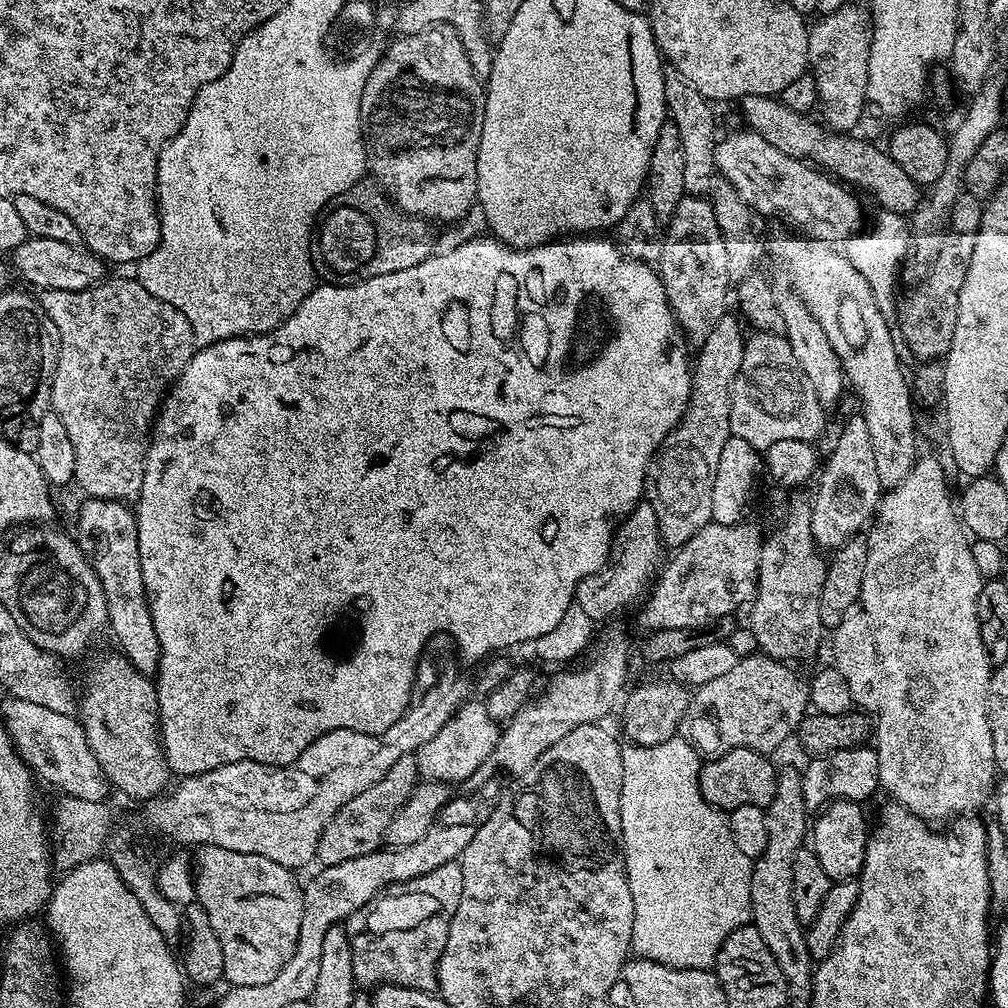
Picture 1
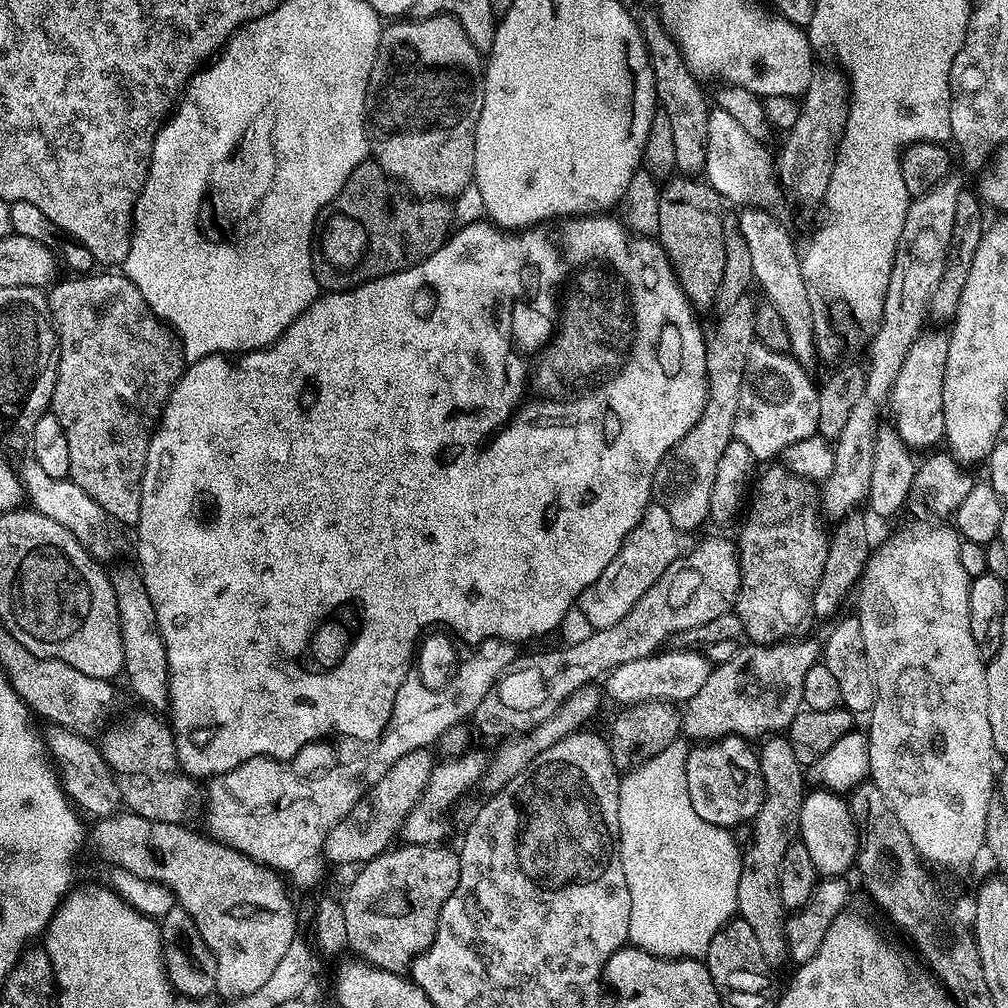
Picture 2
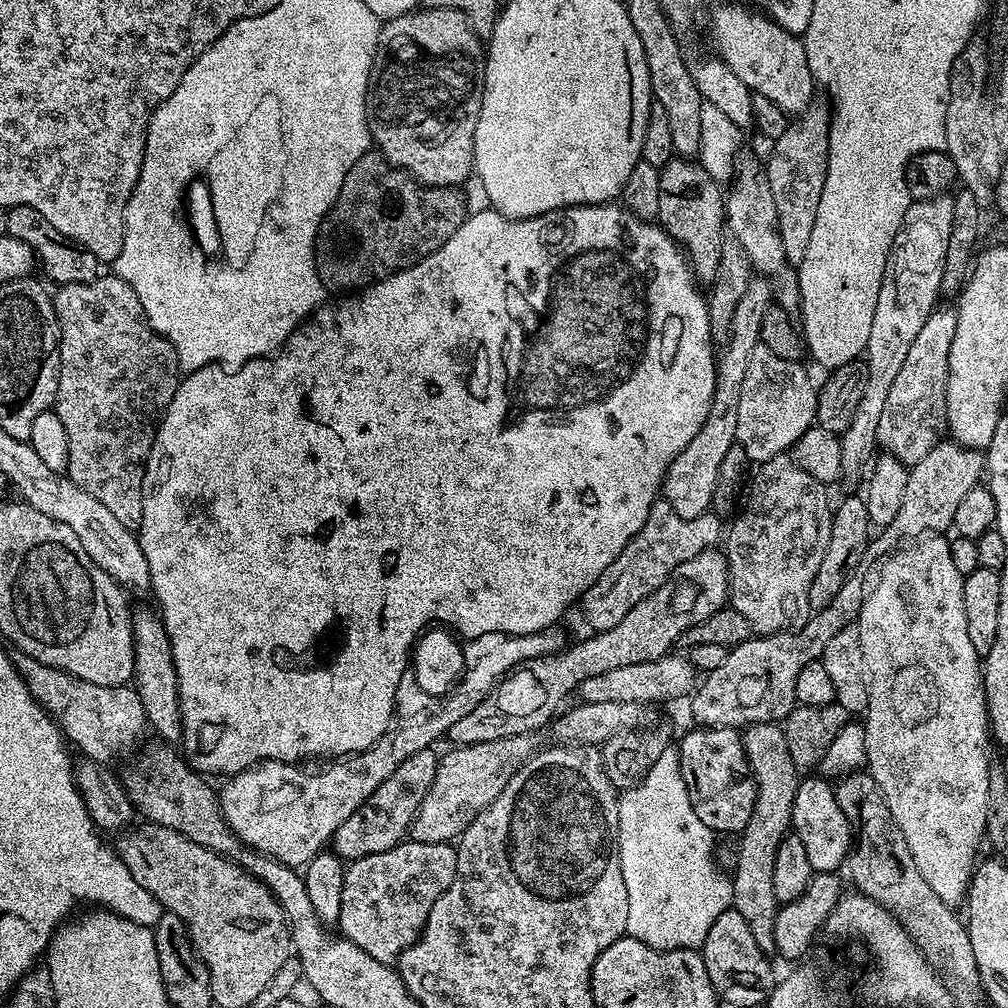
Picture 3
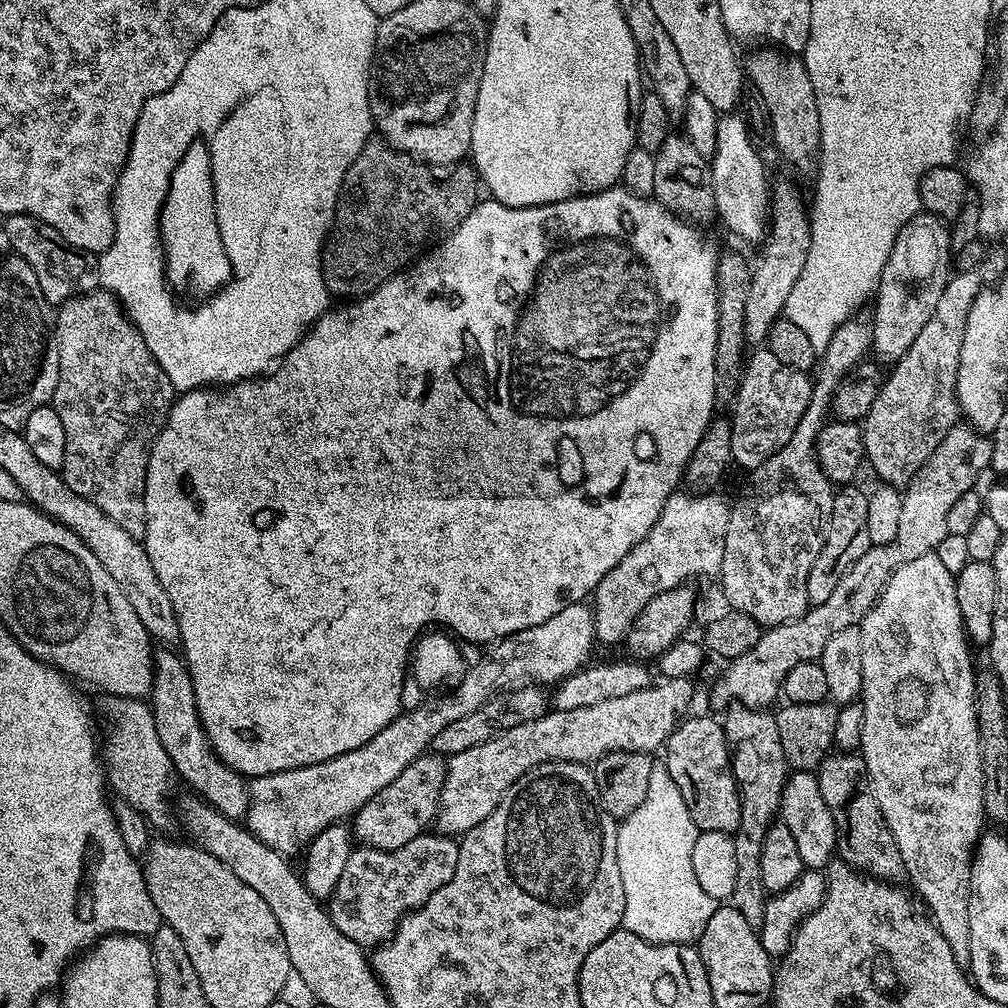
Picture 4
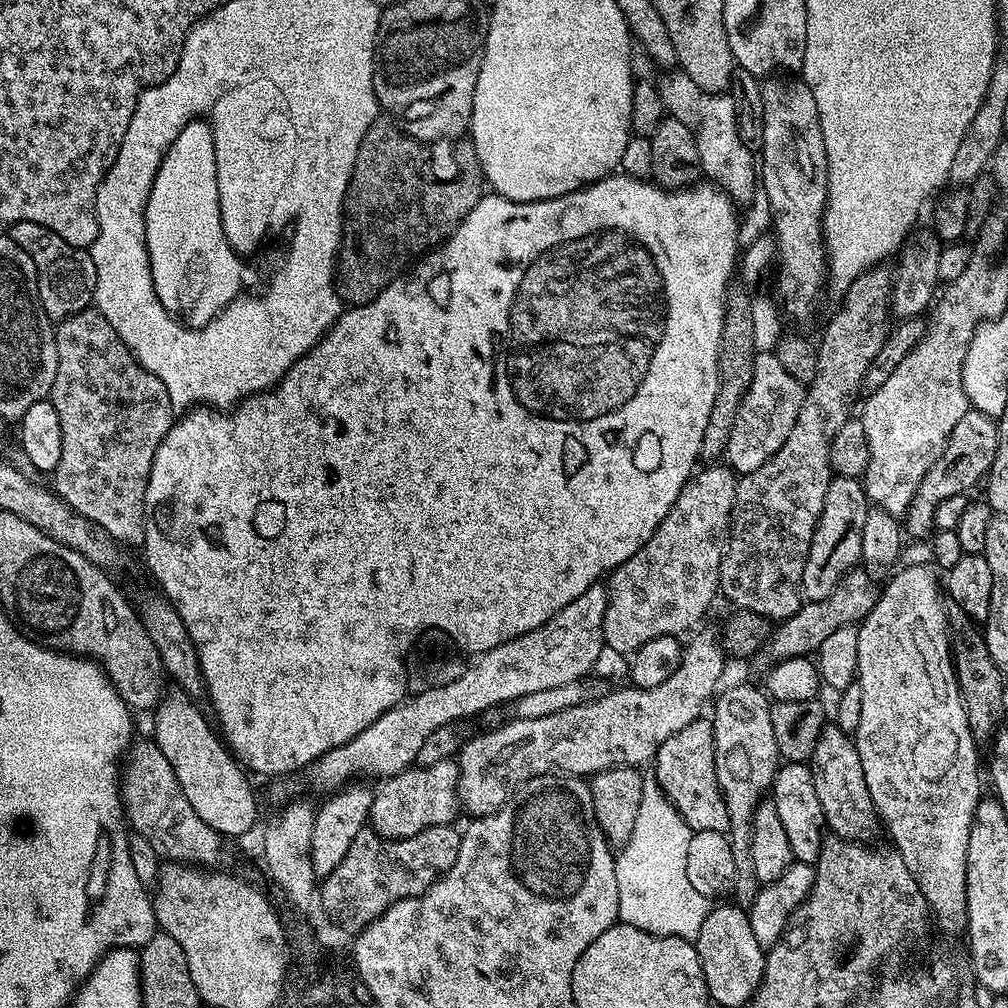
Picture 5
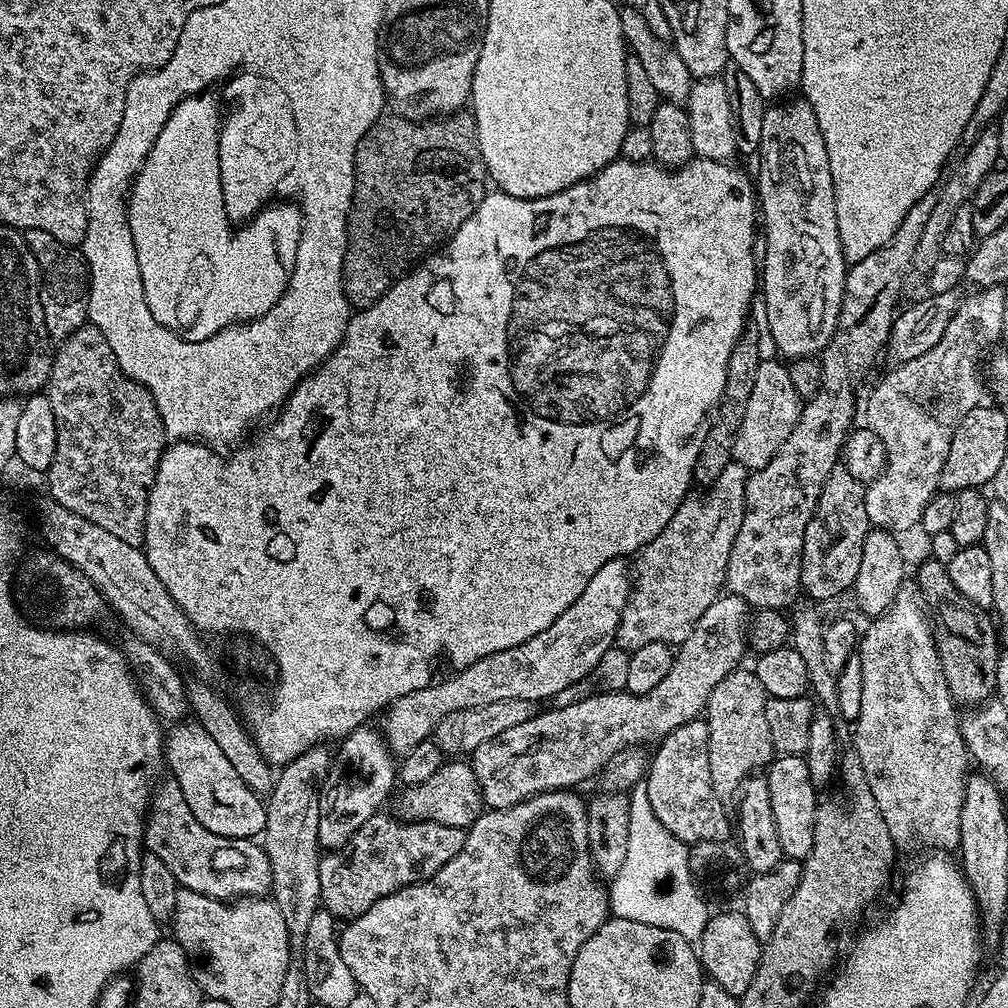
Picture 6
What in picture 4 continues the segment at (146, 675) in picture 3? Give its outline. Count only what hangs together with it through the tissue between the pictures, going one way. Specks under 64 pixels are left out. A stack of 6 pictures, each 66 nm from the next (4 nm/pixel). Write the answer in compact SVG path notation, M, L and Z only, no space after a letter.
M157 651L152 662L150 707L154 714L154 726L158 726L158 739L162 742L162 750L170 754L175 775L179 779L181 776L192 787L189 789L195 795L228 820L239 821L248 815L248 784L240 773L233 768L227 768L208 745L194 702L194 688L188 674L188 666L183 659L170 652L172 651Z

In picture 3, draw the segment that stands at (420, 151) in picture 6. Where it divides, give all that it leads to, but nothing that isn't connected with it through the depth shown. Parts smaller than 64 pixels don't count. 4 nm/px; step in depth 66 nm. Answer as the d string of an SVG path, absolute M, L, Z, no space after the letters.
M369 150L354 162L354 166L350 166L350 174L344 176L344 188L336 193L332 208L325 211L324 221L316 235L314 270L325 289L332 291L333 288L336 294L363 290L369 284L377 284L379 280L434 254L434 250L438 250L438 246L442 246L442 242L446 242L466 219L464 196L460 191L459 187L429 188L420 184L411 173L394 167L379 151Z

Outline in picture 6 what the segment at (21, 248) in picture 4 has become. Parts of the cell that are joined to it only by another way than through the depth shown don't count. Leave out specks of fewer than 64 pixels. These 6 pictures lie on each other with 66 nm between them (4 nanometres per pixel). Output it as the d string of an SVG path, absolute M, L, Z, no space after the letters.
M27 229L24 240L40 267L40 301L48 339L62 342L74 330L85 327L88 320L88 266L79 251L58 242L58 238L46 234L46 230Z

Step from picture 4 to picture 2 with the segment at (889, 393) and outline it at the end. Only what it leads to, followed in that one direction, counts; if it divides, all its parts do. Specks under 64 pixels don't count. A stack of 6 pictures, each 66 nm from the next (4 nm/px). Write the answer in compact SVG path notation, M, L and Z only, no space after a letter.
M925 331L914 343L910 346L910 350L906 354L906 362L902 362L902 370L898 370L898 378L894 382L892 391L890 393L890 408L892 408L896 414L896 424L900 430L899 437L903 440L904 444L907 445L909 449L917 450L916 448L928 448L931 449L933 446L931 444L941 443L944 440L944 411L942 410L942 390L944 389L944 375L946 374L946 358L948 357L948 336L942 334L939 336L936 332Z

